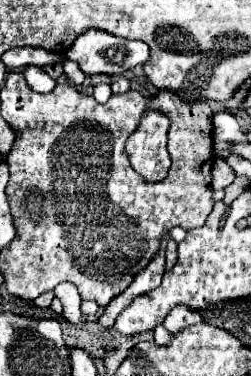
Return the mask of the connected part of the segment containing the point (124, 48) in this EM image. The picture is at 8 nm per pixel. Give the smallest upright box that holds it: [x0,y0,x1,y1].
[66,30,150,74]

